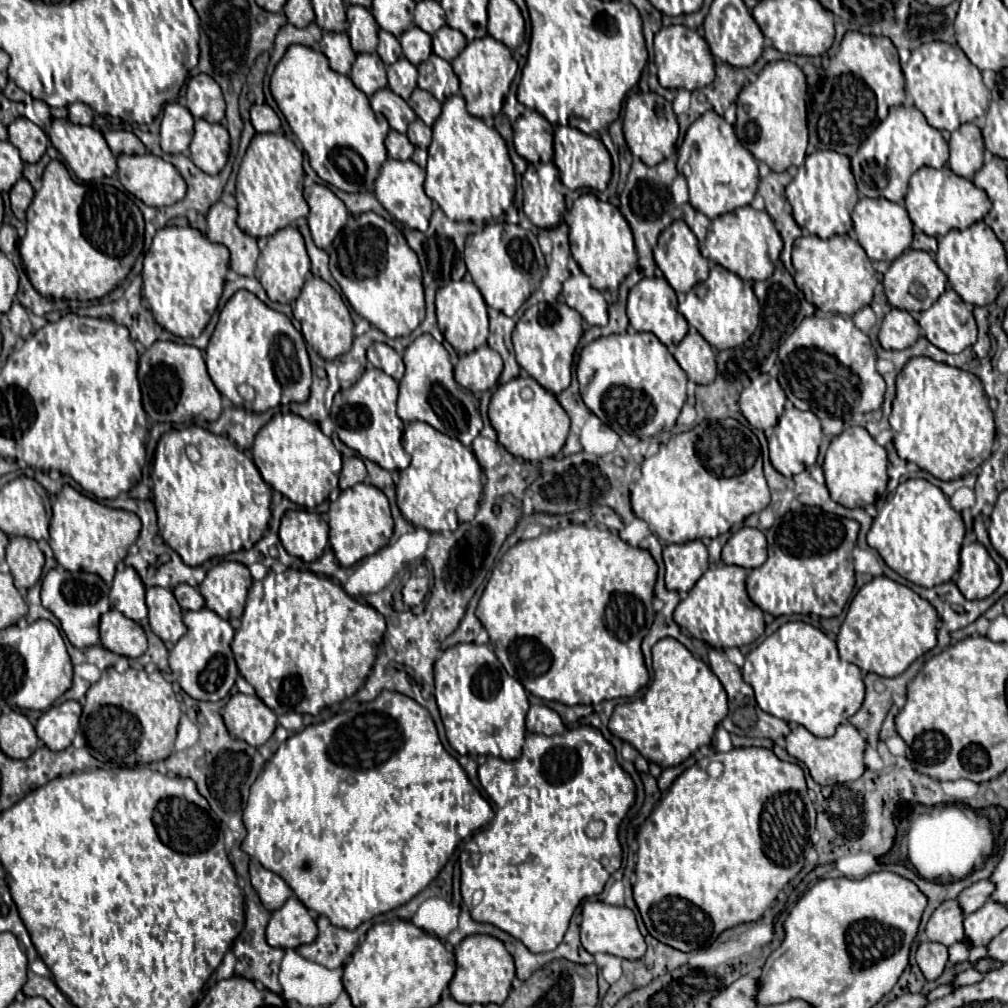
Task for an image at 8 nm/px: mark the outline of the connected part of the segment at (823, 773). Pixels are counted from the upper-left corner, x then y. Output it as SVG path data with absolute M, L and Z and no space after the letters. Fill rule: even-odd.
M842 723L834 737L828 739L820 739L816 735L812 735L808 729L804 729L802 725L794 725L790 735L786 737L786 751L798 759L800 763L804 763L812 775L812 779L818 785L834 785L834 783L846 783L846 781L856 781L862 777L864 773L864 749L866 749L866 739L860 735L860 731L852 725L852 723Z

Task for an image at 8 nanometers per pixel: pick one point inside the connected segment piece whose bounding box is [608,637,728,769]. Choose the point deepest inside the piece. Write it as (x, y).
(683, 706)

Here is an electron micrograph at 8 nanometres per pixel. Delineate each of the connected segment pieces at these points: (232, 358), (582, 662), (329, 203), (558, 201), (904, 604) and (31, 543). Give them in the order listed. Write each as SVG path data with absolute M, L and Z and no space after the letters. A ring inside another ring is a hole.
M246 289L234 293L220 311L218 325L206 347L206 367L210 379L224 397L228 397L236 407L244 407L254 413L264 413L284 403L304 403L310 397L312 373L310 373L310 359L302 335L294 329L288 317L264 305L254 293Z
M568 525L510 547L492 571L476 615L490 635L498 661L526 691L564 705L598 705L606 699L632 697L648 683L640 643L654 621L652 597L656 573L658 565L650 553L630 547L618 533Z
M326 185L306 187L304 199L310 207L308 227L312 231L312 239L316 247L326 249L334 241L338 231L346 225L346 205Z
M553 162L529 163L524 177L524 215L540 229L556 227L566 213L560 172Z
M874 577L854 595L836 637L837 649L844 661L858 665L862 671L898 677L918 657L936 647L936 623L934 607L910 587L888 577Z
M12 537L6 547L6 563L14 577L14 585L18 589L30 589L40 581L42 567L44 567L44 553L38 549L38 543L28 537Z

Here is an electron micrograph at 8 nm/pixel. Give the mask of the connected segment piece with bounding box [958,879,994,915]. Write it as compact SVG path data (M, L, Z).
M988 879L978 881L978 883L970 885L968 889L964 889L958 895L958 901L960 901L960 907L964 909L964 913L968 915L968 913L978 911L978 907L982 907L982 903L986 903L990 899L990 891L994 891L994 883L990 883Z

